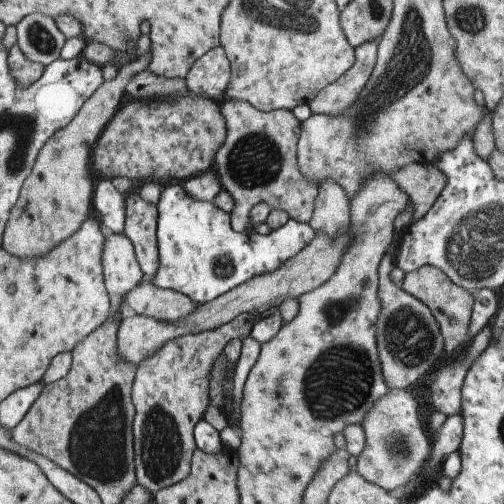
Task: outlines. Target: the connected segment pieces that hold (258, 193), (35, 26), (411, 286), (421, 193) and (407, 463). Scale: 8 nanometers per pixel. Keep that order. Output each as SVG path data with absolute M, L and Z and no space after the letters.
M226 99L220 103L221 113L224 115L227 131L225 141L221 144L218 152L215 154L214 162L216 165L213 167L216 176L219 178L219 183L221 188L230 193L233 198L232 210L228 213L230 215L231 227L237 233L243 233L250 229L250 211L256 203L266 203L271 209L276 209L277 211L284 211L288 213L290 219L294 219L299 223L307 223L313 215L313 210L315 209L315 202L317 197L317 186L311 183L299 169L299 164L297 161L297 142L301 133L301 122L297 119L297 116L288 109L278 109L273 111L259 111L255 109L249 102Z
M40 12L32 13L22 18L15 27L16 46L28 60L46 67L61 58L61 50L67 39L52 17Z
M424 265L418 270L405 273L401 287L430 308L439 322L446 352L452 354L452 352L460 350L469 336L475 301L472 293L456 284L443 270L437 269L434 265Z
M409 164L388 176L411 198L414 223L424 218L447 183L445 174L432 164Z
M390 389L368 411L361 422L365 447L357 458L354 471L384 490L402 489L423 471L432 446L418 412L418 402L406 389Z

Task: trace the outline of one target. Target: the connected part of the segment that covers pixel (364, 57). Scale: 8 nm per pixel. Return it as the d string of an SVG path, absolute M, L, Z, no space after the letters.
M372 39L354 49L355 63L352 68L309 102L313 114L339 115L358 98L361 88L368 82L374 70L378 41L379 39Z

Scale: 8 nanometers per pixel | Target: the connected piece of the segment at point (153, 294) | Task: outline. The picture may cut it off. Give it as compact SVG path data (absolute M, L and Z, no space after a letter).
M152 281L137 284L123 296L123 303L138 315L163 321L183 321L199 304L172 289L157 287Z

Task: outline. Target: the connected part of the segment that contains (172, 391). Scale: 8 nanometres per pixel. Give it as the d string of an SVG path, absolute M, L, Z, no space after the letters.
M244 313L215 329L201 333L190 333L168 341L156 354L141 360L135 369L131 399L135 406L133 416L133 451L135 454L135 477L137 483L152 494L160 489L184 480L191 471L191 458L197 449L193 430L211 404L209 382L214 363L224 347L235 338L245 338L253 329L256 316Z

